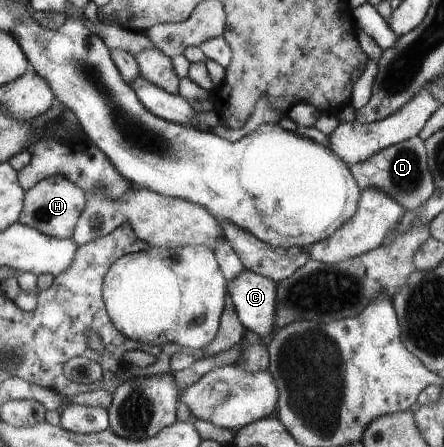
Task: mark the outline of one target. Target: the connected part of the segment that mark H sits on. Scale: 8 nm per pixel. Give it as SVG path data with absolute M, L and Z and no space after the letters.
M55 174L39 180L31 189L26 191L23 200L23 212L20 213L18 222L34 227L42 234L59 239L70 238L75 232L75 226L86 208L88 194L71 179L63 174Z

